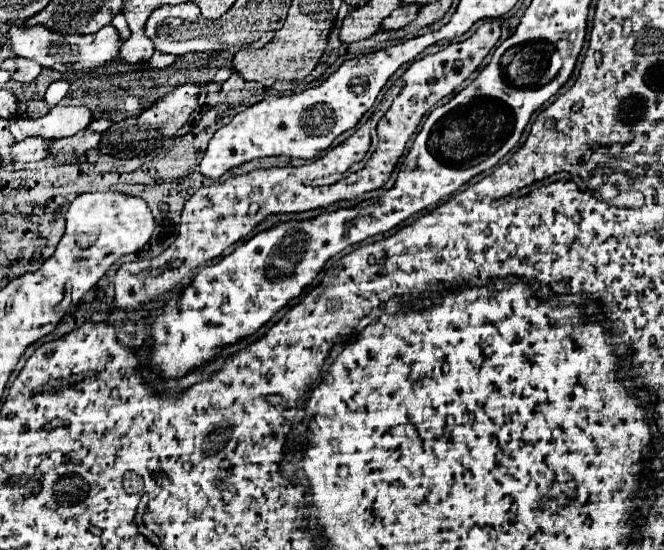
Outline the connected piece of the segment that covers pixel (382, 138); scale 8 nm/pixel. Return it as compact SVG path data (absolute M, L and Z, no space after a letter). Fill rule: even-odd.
M485 21L467 41L453 43L435 55L425 55L423 59L413 61L401 77L401 93L395 97L387 113L377 121L377 149L367 159L365 167L357 173L349 173L349 168L363 159L358 157L365 156L369 151L370 120L345 143L327 151L325 157L309 165L255 169L247 175L237 175L229 177L227 181L215 181L211 185L199 187L183 207L177 241L155 259L141 259L121 265L113 281L117 307L125 311L135 311L141 303L169 293L177 283L195 273L201 265L219 257L227 247L249 235L253 227L263 223L269 215L303 213L321 207L327 209L339 201L347 201L349 193L367 193L373 191L375 185L385 185L385 179L391 177L399 157L405 151L409 137L415 133L423 115L429 109L433 109L443 97L457 91L457 87L483 63L483 59L495 47L499 37L499 21ZM201 249L207 257L201 257Z

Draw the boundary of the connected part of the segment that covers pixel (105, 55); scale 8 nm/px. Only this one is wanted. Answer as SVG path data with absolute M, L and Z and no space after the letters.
M113 25L103 27L101 31L91 33L91 35L57 35L55 31L41 29L41 27L11 27L9 37L13 43L13 51L19 57L27 57L59 73L93 71L101 63L107 63L109 59L113 59L113 55L119 55L119 45L121 45L121 39Z

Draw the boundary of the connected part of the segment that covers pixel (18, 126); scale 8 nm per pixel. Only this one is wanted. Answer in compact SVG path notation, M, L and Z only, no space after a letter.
M55 105L45 117L39 119L11 119L11 133L17 141L29 137L61 139L71 137L89 127L93 113L85 106Z

